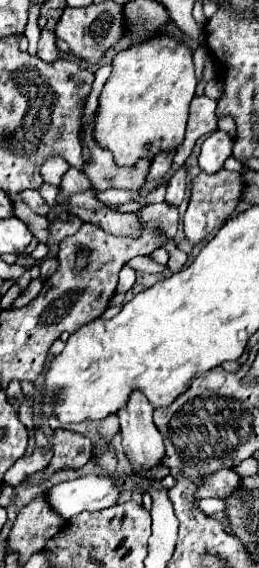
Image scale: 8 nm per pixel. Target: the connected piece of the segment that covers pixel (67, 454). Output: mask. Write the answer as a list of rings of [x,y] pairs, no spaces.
[[[59,429],[53,433],[53,459],[47,469],[31,475],[27,481],[37,485],[45,481],[47,475],[53,475],[59,469],[81,469],[91,459],[91,441],[79,433],[69,433]]]

